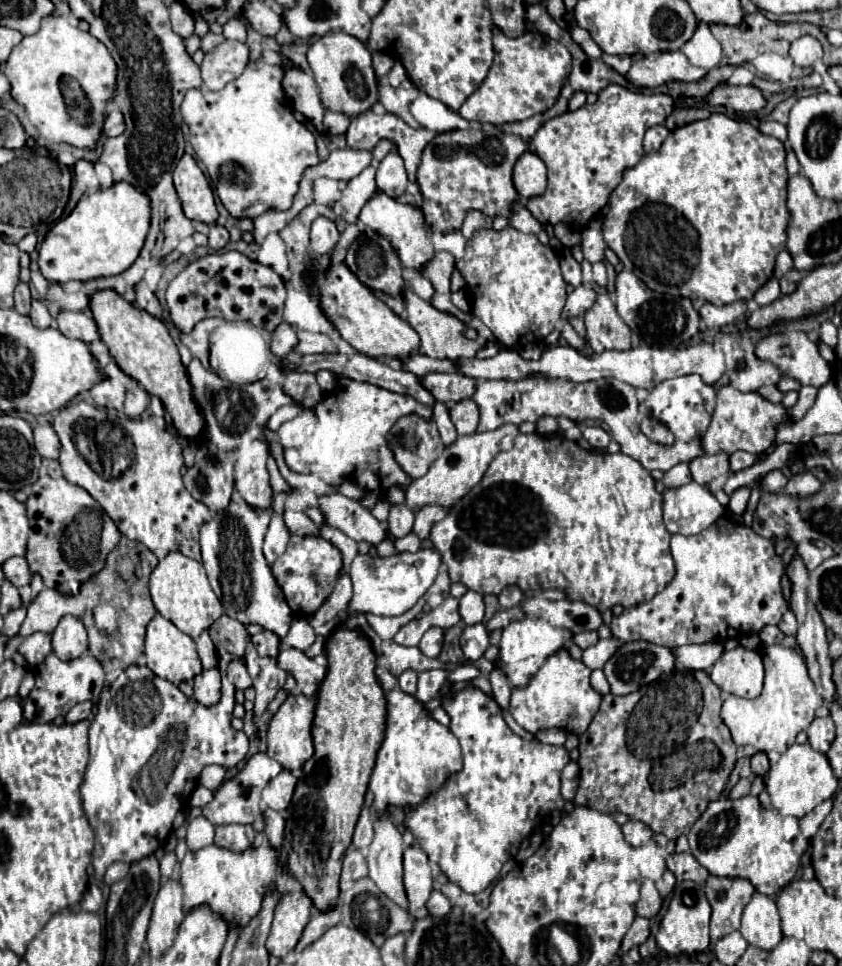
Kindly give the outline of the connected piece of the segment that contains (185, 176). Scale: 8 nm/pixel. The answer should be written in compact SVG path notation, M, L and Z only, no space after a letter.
M185 154L175 170L173 170L173 182L175 190L179 194L179 200L183 204L183 212L189 220L199 220L205 224L215 224L217 220L217 208L215 198L211 192L211 186L197 166L195 158Z

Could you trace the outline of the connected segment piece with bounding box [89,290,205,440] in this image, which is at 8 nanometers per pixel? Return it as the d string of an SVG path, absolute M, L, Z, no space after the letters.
M97 290L91 294L89 310L97 322L97 330L105 346L109 348L109 354L115 358L119 368L135 378L149 394L155 394L165 404L175 430L195 440L199 434L203 434L203 416L199 414L199 408L195 402L191 402L191 386L187 382L187 372L181 364L179 350L167 330L167 326L145 312L143 308L137 308L135 304L127 302L121 294L115 290Z

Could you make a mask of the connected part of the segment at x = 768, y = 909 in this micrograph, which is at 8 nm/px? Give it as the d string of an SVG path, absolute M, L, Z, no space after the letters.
M755 892L743 910L739 932L749 944L759 946L763 950L771 950L783 938L779 922L781 920L775 900L771 896Z

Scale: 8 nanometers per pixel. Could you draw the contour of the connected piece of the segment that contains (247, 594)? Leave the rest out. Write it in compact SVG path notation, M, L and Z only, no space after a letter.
M243 500L231 504L225 510L213 512L211 520L199 528L201 560L207 570L209 582L219 596L227 616L247 624L263 626L285 638L291 624L291 608L287 606L281 588L275 582L271 566L263 556L263 536L267 532L271 510L255 508Z

